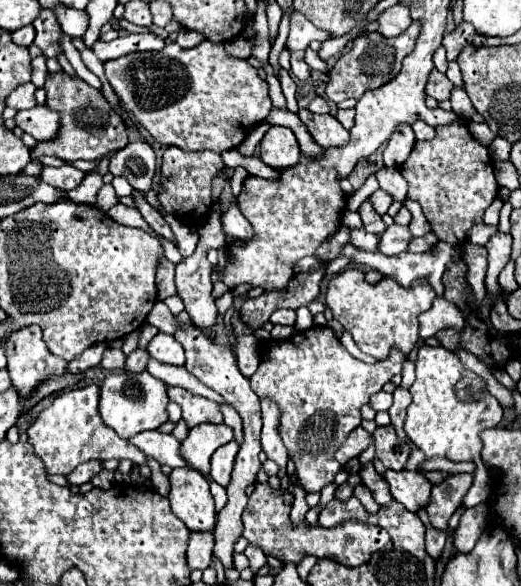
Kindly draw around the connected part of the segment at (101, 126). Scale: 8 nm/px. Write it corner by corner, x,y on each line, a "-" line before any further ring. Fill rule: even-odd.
53,73
51,77
47,77
45,91
47,107
55,109
61,115
61,129
55,141
37,143
37,147
31,151
33,161
37,161
37,157
41,155
55,155
69,163
77,159
103,159
129,143
127,129
121,117
111,109
107,99
97,89
89,87
85,81
73,79
67,73

